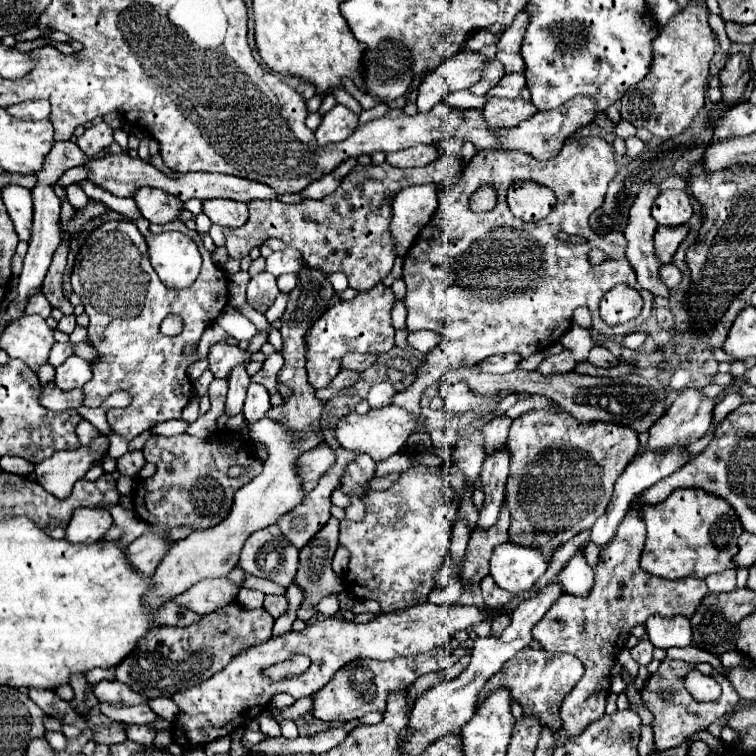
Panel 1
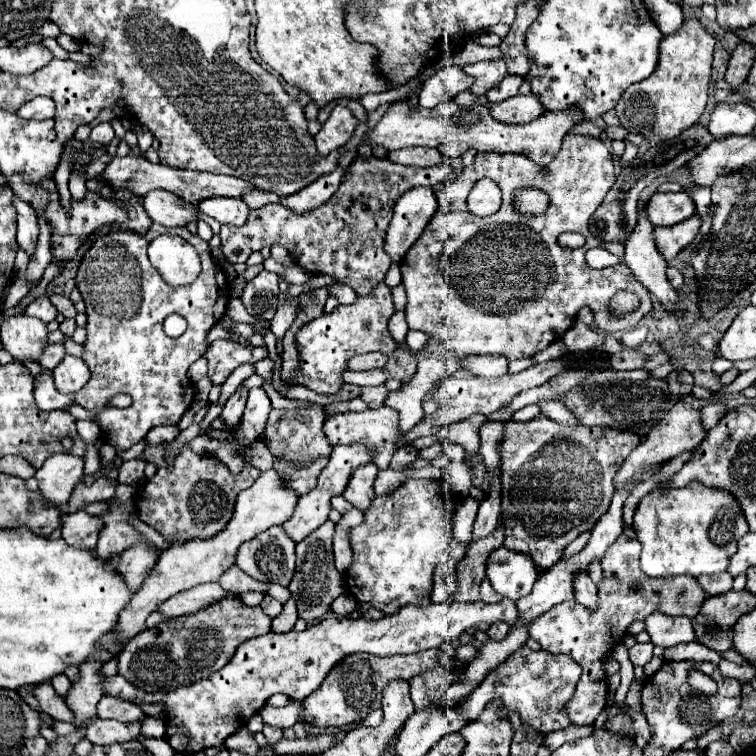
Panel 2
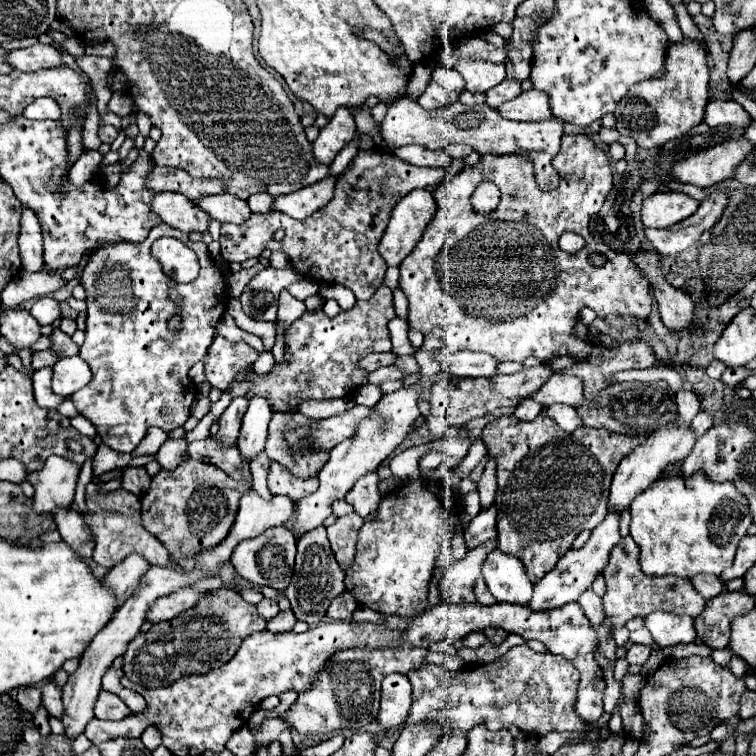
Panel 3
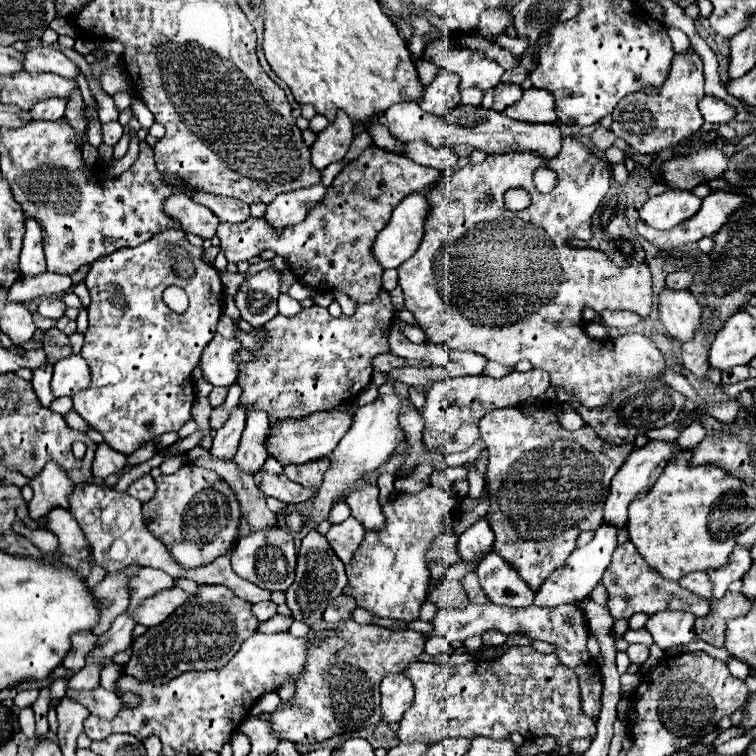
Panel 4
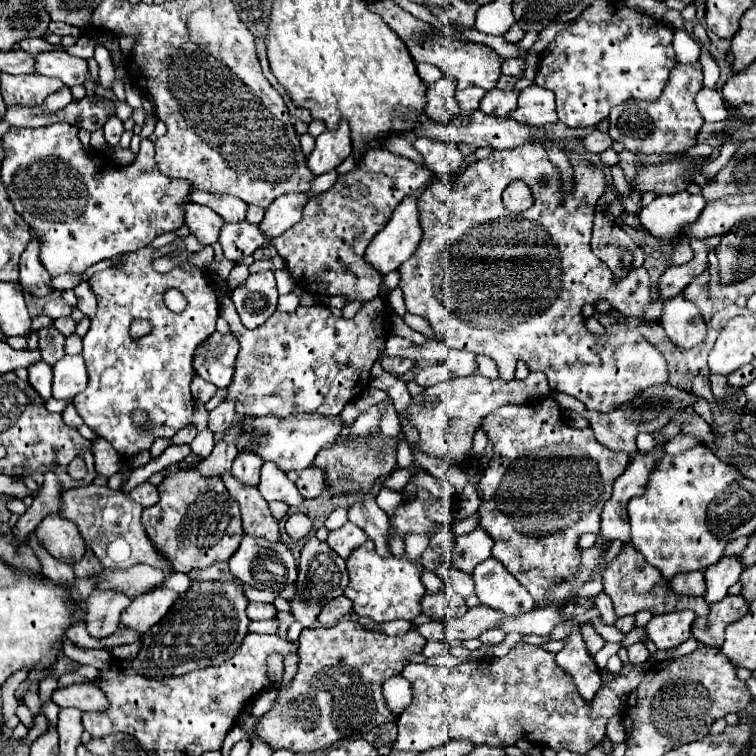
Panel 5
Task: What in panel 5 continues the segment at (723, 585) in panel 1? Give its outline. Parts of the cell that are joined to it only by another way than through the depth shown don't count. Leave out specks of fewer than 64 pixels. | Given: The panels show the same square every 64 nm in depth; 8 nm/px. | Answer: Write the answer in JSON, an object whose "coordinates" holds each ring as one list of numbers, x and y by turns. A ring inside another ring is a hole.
{"coordinates":[[686,572,668,580,668,586,676,594,702,596,704,594,704,574,702,572]]}

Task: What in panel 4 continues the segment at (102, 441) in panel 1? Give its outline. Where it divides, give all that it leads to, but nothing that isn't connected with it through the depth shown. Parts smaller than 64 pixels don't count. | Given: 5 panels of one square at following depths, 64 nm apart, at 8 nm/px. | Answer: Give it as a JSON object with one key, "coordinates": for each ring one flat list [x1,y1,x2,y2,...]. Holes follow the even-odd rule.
{"coordinates":[[48,462,46,468,30,480,30,488,34,490,34,498,28,504,28,514,38,522,54,508,68,508,68,496,74,484,58,464]]}

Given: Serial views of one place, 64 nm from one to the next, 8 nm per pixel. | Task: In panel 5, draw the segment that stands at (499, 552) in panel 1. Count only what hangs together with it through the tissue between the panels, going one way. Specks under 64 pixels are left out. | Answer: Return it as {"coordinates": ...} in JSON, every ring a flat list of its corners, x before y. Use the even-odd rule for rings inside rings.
{"coordinates":[[494,558,480,562,474,568,472,578,480,604,488,608,496,608,512,618,534,608,530,592]]}

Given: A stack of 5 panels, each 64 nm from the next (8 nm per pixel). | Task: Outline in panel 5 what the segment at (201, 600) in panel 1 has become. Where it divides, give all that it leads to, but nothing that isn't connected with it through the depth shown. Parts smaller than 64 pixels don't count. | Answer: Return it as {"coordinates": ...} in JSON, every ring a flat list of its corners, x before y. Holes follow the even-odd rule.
{"coordinates":[[166,588,146,592,144,596,138,596,128,604,124,616,120,616,120,624,136,630,138,634,144,634,168,612,168,608,174,604,176,598,178,592]]}

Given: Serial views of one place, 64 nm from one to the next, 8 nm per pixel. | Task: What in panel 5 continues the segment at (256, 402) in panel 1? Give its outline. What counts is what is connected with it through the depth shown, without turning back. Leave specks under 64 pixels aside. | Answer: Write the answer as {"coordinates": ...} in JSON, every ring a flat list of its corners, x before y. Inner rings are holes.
{"coordinates":[[240,452,234,460,232,476,236,476,236,480,240,480,242,484,258,484,260,468,262,468,260,456,250,454,250,452]]}

